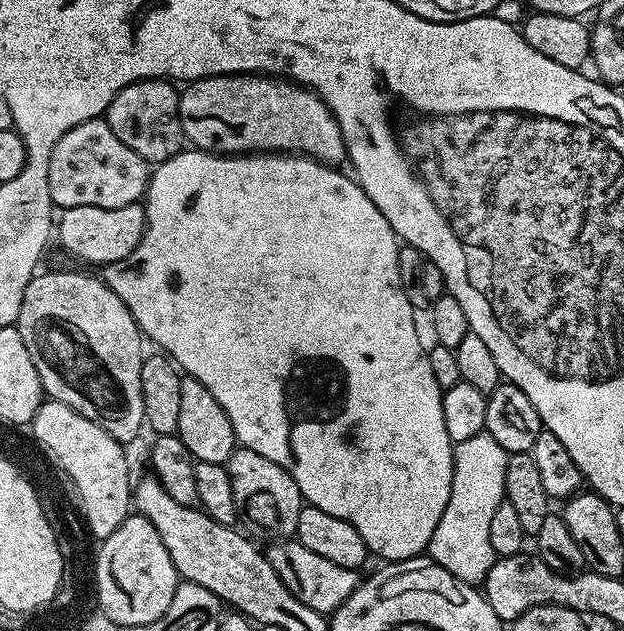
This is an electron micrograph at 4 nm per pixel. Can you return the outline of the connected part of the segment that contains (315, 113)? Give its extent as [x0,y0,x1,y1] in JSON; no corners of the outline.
[177,75,347,166]

